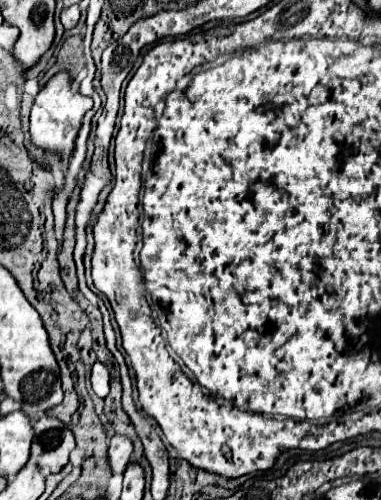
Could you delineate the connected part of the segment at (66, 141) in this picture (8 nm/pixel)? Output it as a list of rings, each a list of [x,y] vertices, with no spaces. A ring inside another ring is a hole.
[[[66,69],[58,71],[36,95],[36,101],[32,105],[30,113],[30,135],[32,141],[48,151],[56,153],[72,153],[74,151],[74,141],[80,129],[82,115],[92,107],[92,99],[82,95],[80,91],[74,91],[74,83],[68,75]]]

